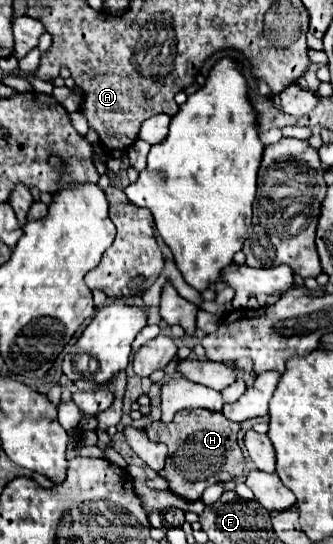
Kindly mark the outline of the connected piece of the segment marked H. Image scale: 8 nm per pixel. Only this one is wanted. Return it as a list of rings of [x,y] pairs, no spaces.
[[[183,409],[177,411],[175,419],[169,425],[153,421],[145,429],[149,441],[159,441],[169,447],[165,469],[159,475],[169,481],[175,495],[187,501],[197,501],[211,483],[227,483],[243,475],[245,459],[237,445],[237,431],[239,423],[231,423],[223,417],[223,413],[215,413],[209,409]]]

